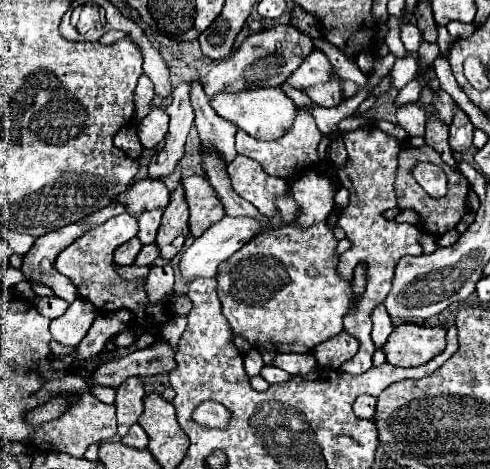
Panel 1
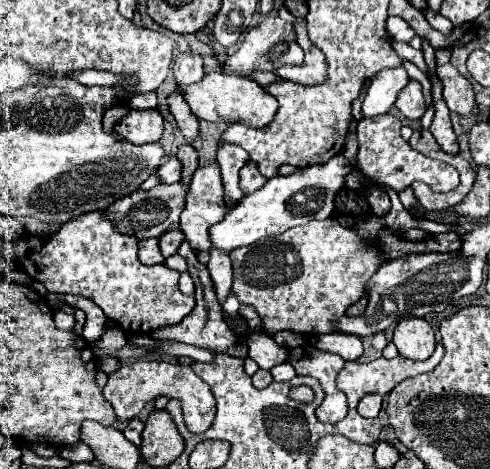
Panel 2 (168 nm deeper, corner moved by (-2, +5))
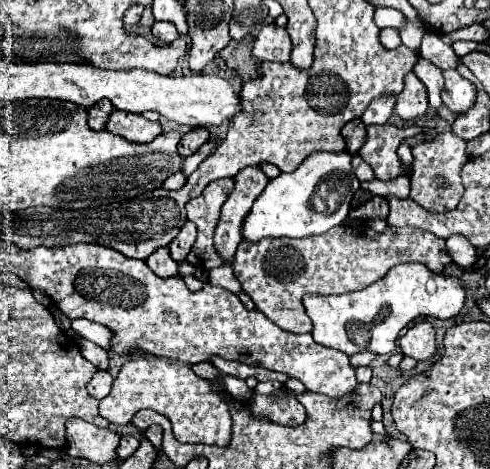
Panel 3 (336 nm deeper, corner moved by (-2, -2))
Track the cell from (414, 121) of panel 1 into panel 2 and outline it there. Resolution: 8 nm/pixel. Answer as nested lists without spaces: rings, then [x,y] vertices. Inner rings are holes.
[[[411,80],[397,96],[395,106],[401,110],[401,114],[409,120],[419,120],[427,108],[425,104],[425,96],[423,96],[423,88],[417,80]]]

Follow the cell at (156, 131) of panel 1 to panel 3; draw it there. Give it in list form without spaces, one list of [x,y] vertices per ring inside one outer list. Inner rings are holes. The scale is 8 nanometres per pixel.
[[[113,111],[107,121],[107,131],[131,143],[149,143],[163,133],[159,121],[149,121],[143,115],[135,115],[127,111]]]

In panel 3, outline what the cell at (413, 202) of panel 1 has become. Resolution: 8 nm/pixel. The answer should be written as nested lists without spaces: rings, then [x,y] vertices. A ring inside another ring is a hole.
[[[439,133],[435,139],[431,141],[419,141],[417,145],[413,145],[413,175],[411,175],[411,199],[415,203],[419,203],[421,207],[425,207],[431,213],[447,213],[453,207],[457,207],[457,203],[461,201],[461,195],[465,191],[463,183],[461,183],[461,169],[467,163],[467,155],[465,155],[465,141],[459,139],[455,133]],[[435,175],[443,175],[447,179],[447,187],[439,187],[433,183]]]

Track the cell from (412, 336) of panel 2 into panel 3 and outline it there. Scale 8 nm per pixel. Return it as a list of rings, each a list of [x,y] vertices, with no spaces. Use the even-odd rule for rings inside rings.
[[[427,321],[415,323],[401,339],[399,339],[401,353],[415,359],[415,361],[425,361],[435,355],[437,351],[437,341],[435,341],[435,329]]]

